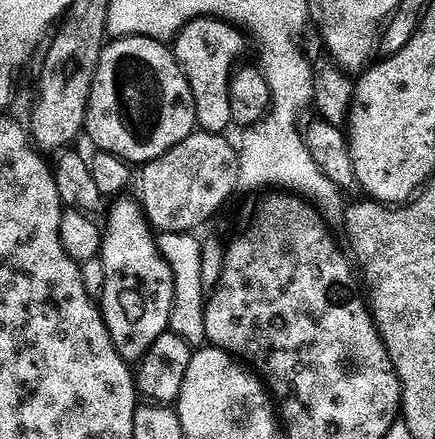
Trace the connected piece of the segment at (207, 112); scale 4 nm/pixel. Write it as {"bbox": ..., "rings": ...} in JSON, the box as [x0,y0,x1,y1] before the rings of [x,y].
{"bbox":[175,16,241,135],"rings":[[[210,16],[192,19],[175,38],[177,61],[181,63],[181,68],[191,84],[195,108],[201,106],[201,117],[197,119],[197,126],[207,134],[224,135],[225,129],[230,129],[233,120],[229,80],[238,65],[237,57],[241,54],[241,46],[236,38],[238,34],[237,27]]]}

